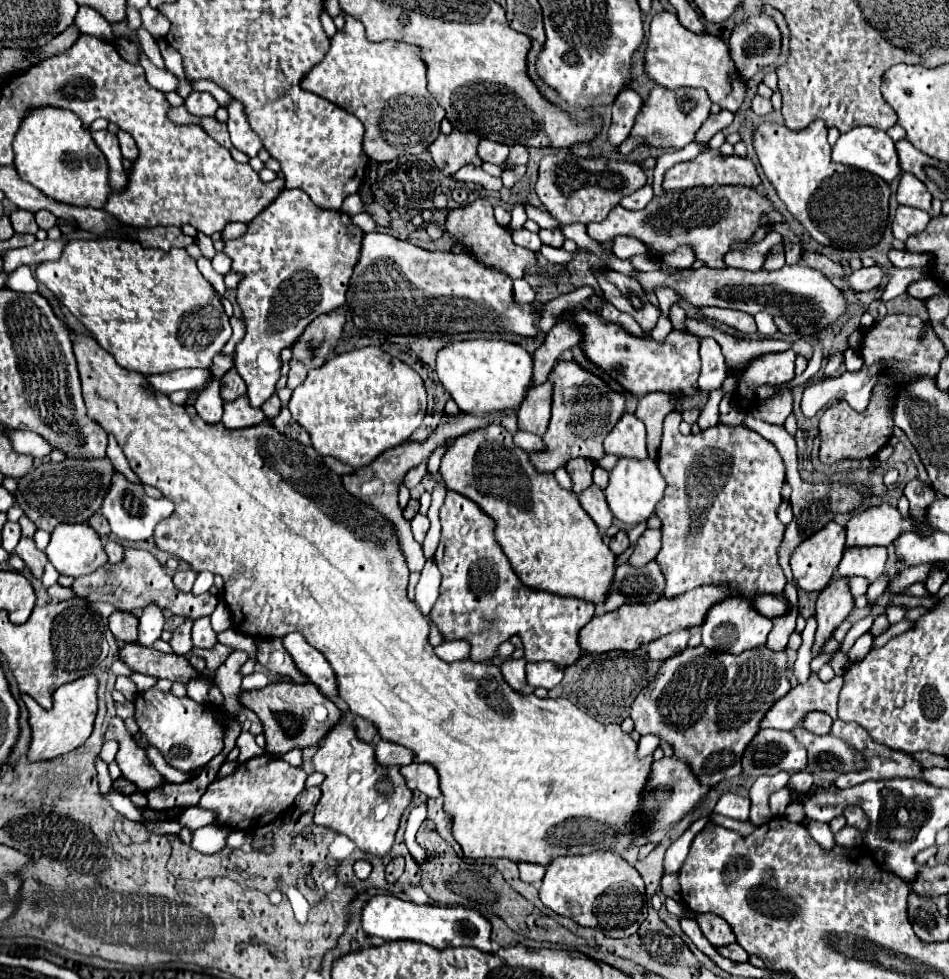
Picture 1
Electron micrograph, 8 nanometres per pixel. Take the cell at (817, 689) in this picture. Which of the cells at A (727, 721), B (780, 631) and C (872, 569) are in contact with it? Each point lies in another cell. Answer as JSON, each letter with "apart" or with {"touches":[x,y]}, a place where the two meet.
{"A":{"touches":[771,706]},"B":"apart","C":"apart"}

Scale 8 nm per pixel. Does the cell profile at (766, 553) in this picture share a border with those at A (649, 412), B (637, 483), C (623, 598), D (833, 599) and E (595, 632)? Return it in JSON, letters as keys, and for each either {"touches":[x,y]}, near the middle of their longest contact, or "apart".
{"A":{"touches":[662,434]},"B":{"touches":[664,488]},"C":{"touches":[663,575]},"D":"apart","E":{"touches":[701,587]}}

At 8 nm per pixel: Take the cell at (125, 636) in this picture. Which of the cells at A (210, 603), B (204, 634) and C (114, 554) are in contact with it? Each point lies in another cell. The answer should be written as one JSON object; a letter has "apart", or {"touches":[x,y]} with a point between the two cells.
{"A":{"touches":[123,610]},"B":"apart","C":"apart"}

